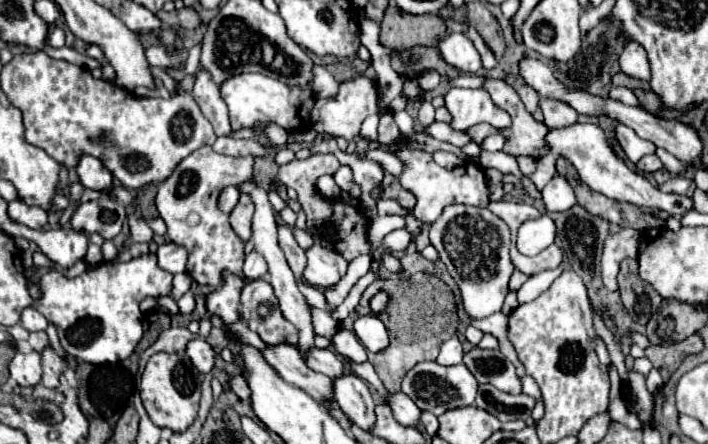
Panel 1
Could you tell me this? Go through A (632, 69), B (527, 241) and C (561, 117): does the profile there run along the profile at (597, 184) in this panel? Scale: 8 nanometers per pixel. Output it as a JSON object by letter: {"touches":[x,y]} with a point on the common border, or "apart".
{"A":"apart","B":"apart","C":{"touches":[563,127]}}

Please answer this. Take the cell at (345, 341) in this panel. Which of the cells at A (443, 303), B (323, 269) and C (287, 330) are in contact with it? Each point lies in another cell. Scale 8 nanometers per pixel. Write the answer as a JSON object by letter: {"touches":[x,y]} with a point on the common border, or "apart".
{"A":{"touches":[346,329]},"B":"apart","C":"apart"}

